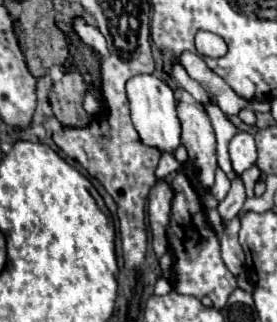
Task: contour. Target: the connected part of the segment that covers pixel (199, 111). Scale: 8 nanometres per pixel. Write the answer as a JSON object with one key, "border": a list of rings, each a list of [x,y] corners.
{"border":[[[179,102],[177,116],[183,128],[181,144],[185,146],[189,160],[193,162],[193,174],[201,188],[209,190],[215,182],[217,158],[215,158],[215,130],[207,112],[197,104]]]}

